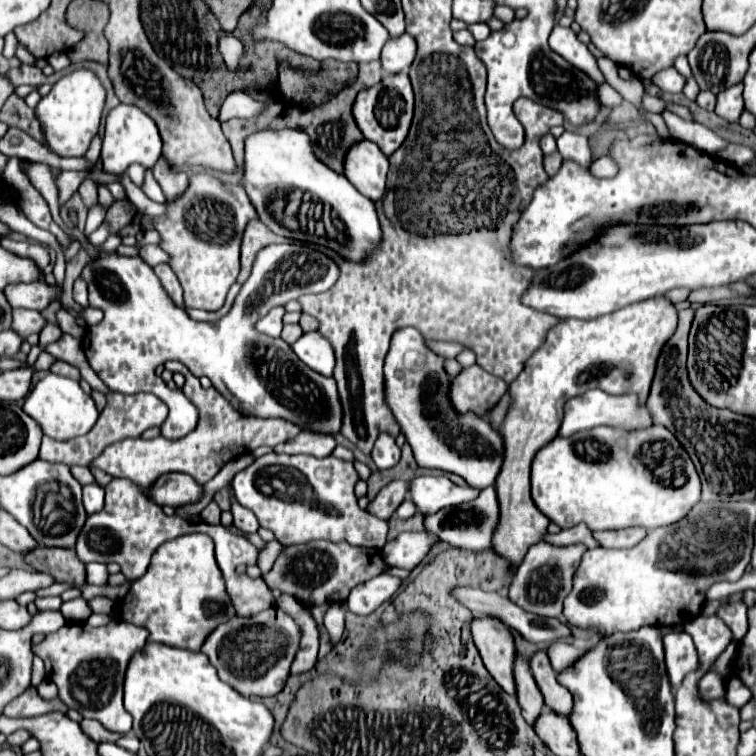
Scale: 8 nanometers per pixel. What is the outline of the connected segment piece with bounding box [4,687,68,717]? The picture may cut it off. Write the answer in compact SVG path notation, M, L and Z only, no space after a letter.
M28 687L20 697L16 697L6 709L6 717L38 717L44 713L66 713L68 707L56 697L56 699L42 699L36 691L36 687Z

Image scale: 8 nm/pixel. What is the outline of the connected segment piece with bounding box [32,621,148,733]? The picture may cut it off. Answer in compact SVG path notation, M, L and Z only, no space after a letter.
M110 621L104 627L90 625L64 625L60 631L46 635L40 643L32 645L46 665L46 675L58 687L58 697L70 707L80 711L86 719L100 721L106 729L116 733L128 733L132 729L132 717L122 705L124 671L130 657L142 649L148 639L148 631L126 621Z

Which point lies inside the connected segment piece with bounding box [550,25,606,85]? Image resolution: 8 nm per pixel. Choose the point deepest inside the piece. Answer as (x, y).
(563, 40)

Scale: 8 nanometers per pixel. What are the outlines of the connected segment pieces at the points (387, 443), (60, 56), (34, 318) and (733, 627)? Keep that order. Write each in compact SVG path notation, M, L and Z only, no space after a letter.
M380 433L380 439L376 439L376 445L372 449L372 459L378 469L390 469L400 459L400 449L390 433Z
M54 53L54 55L48 57L48 65L52 65L54 71L62 71L64 67L70 65L70 59L68 59L66 53Z
M12 309L12 331L16 331L22 339L26 339L32 333L40 333L44 325L46 321L38 311Z
M730 603L718 611L718 615L726 621L730 631L734 633L736 641L742 641L748 631L748 617L746 617L746 605L744 603Z

